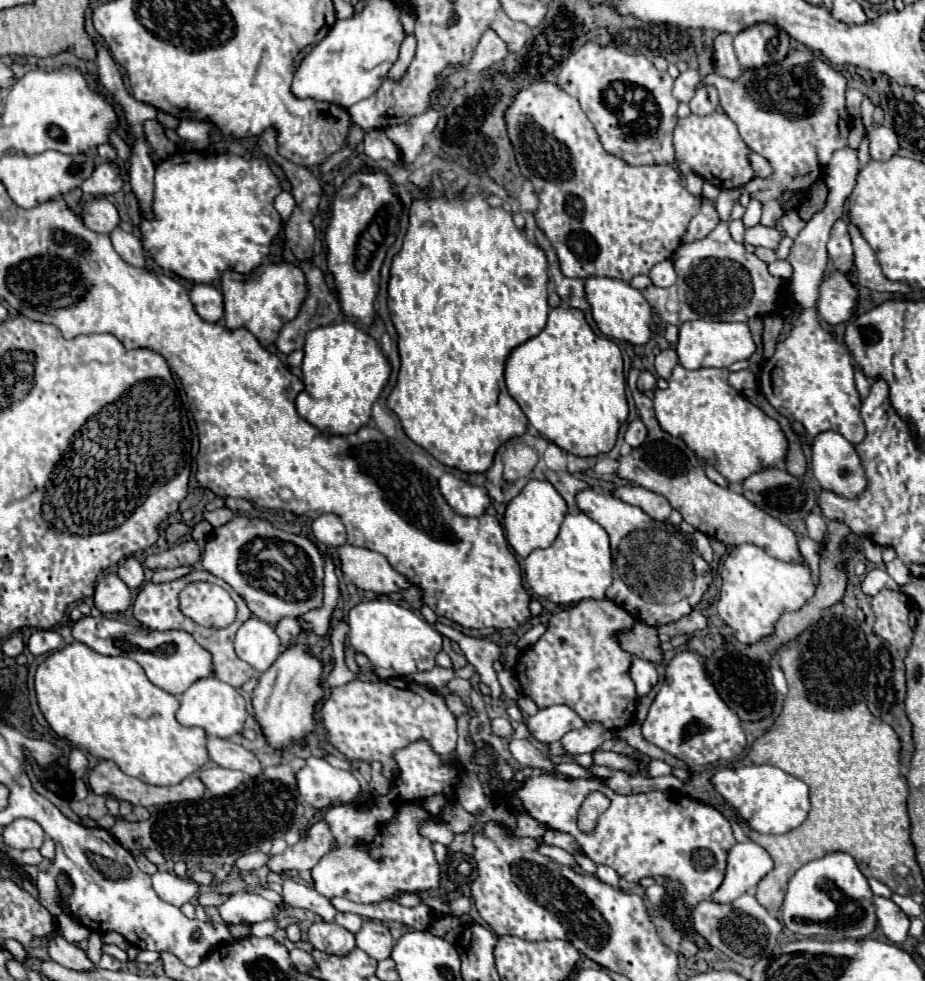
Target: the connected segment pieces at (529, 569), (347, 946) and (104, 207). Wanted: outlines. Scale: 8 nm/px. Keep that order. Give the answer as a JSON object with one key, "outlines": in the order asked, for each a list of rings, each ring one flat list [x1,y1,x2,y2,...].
{"outlines":[[[585,513,567,515,553,545,547,549,535,549,525,559,525,577,535,597,545,597,555,605,575,605,583,599,605,599,605,589,611,585,611,551,607,531]],[[315,921,309,927,309,943,323,953,329,955,349,955,355,949,355,937,353,933,345,931,345,927,337,923,327,923,327,921]],[[99,197,87,201,83,205,83,223,97,233,109,235,119,225,119,214,115,206,106,197]]]}

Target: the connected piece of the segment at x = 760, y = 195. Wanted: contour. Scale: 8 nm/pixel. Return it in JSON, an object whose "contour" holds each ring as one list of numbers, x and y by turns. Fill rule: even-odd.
{"contour":[[791,49,779,63,743,69,737,79,727,79,717,73,701,77,697,69,687,69,675,79,673,97,689,103,699,85,713,85,717,89,721,107,739,127,741,139,751,151,769,161,773,173,765,179,751,179,745,191,763,205,761,225,773,227,783,217,783,205,787,205,793,195,807,195,823,177,833,151,847,145,851,129,845,105,847,79,815,57,813,51]]}

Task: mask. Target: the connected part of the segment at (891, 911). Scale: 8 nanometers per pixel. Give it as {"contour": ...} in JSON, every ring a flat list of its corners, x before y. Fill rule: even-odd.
{"contour":[[875,897,875,915,877,915,877,927,883,931,887,941,891,943,903,943,909,931,909,919,907,915,891,901,885,897]]}

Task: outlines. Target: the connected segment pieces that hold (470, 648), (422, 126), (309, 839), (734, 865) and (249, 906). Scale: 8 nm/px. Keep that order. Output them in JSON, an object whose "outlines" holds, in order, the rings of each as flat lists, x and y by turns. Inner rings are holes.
{"outlines":[[[435,623,435,629,437,629,441,635,449,637,451,641,455,641,455,643,459,645,459,649,463,651,463,655,467,657,467,661,469,661,471,665,475,665,475,669,477,669,477,673,479,673,479,677,481,677,481,683,483,683,483,677,493,675,493,673,485,673,483,669,485,669,485,667,491,667,491,669,493,669,493,661,497,661,499,655,505,653,505,647,501,647,501,645,489,641,489,639,469,637,469,635,461,633,461,631,453,629,453,627,447,627,447,625,443,625,443,623]],[[427,111,425,115,411,117,405,125,397,125,395,129,385,129,387,137,395,143,401,153,399,163,413,163,417,155,423,151,425,137,435,129,439,119,439,111]],[[319,821,309,829,309,833,307,833,307,837,303,841,299,841,293,847,287,847,287,851,283,855,271,857,267,861,267,867,273,873,313,869,313,865,331,849,333,841,335,839,333,839,327,823]],[[753,841,735,843,727,857,725,879,711,895,715,903,731,903,743,893,751,893,757,883,773,869,769,853]],[[235,893,219,907,219,913,227,925,237,925,237,923,253,925,277,917,275,905,263,899,261,895,253,895,253,893]]]}

